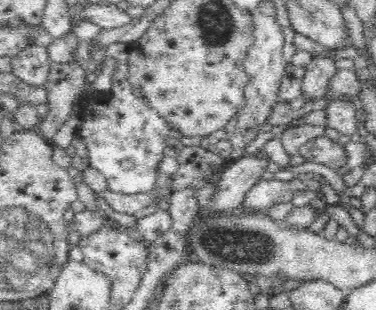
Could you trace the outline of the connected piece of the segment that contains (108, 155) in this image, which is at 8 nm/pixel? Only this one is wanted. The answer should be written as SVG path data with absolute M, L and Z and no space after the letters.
M116 59L115 70L111 74L111 90L105 92L105 96L84 100L85 104L80 107L78 129L78 135L88 148L90 166L104 174L107 190L121 195L149 192L156 188L159 164L166 155L165 142L172 131L165 119L135 97L126 78L128 72L129 65Z

